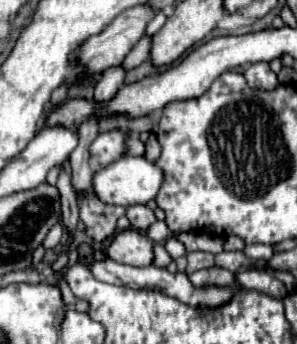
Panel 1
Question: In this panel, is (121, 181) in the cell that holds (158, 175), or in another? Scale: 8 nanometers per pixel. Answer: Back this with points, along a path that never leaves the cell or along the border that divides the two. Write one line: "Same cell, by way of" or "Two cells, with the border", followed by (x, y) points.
Same cell, by way of (132, 177)

